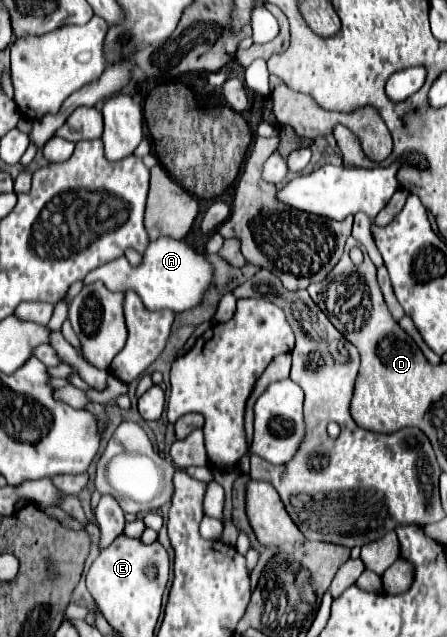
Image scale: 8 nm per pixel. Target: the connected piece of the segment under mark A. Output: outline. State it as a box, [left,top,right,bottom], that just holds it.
[83,238,213,312]

